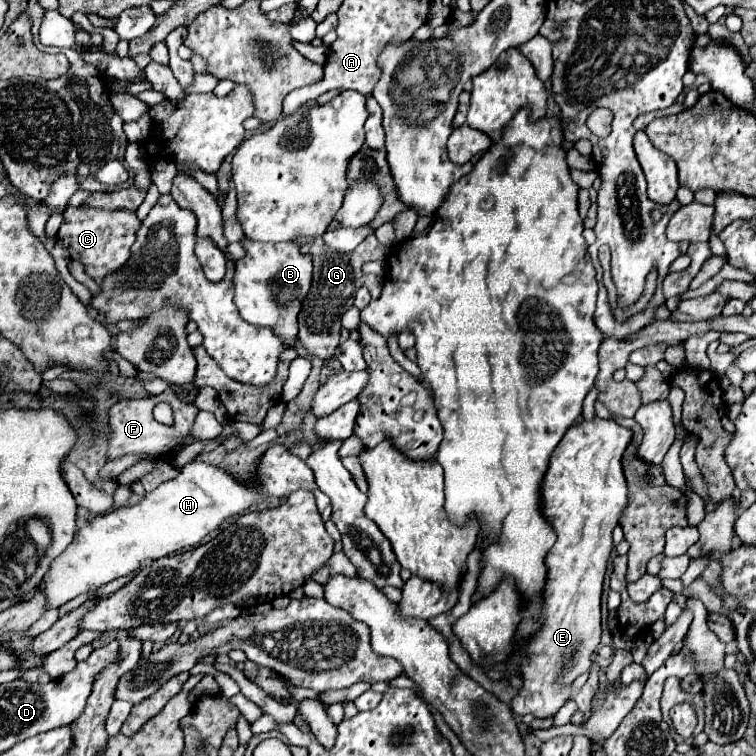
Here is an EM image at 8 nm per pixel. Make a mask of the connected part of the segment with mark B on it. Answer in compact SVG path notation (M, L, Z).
M241 241L247 255L237 261L235 269L235 305L241 317L259 327L271 329L281 337L289 347L297 343L297 315L301 311L301 301L305 299L311 287L313 265L309 253L303 255L299 247L291 243L259 243L259 241Z

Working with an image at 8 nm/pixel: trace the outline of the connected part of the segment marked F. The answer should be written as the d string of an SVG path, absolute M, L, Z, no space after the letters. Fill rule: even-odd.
M163 391L157 397L134 398L133 401L121 401L117 405L113 405L109 409L109 425L113 431L111 441L109 441L109 459L117 459L127 453L153 453L153 455L157 455L159 451L167 449L169 443L179 441L189 435L197 413L199 413L199 409L195 405L187 405L187 403L179 401L179 397L173 391ZM161 401L171 403L173 419L175 419L173 427L161 425L159 421L153 419L153 407Z

